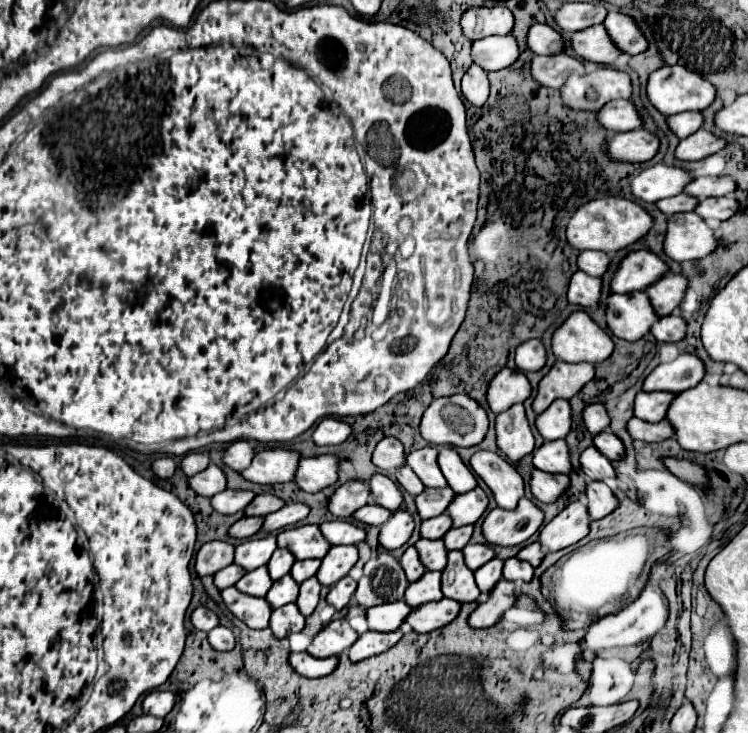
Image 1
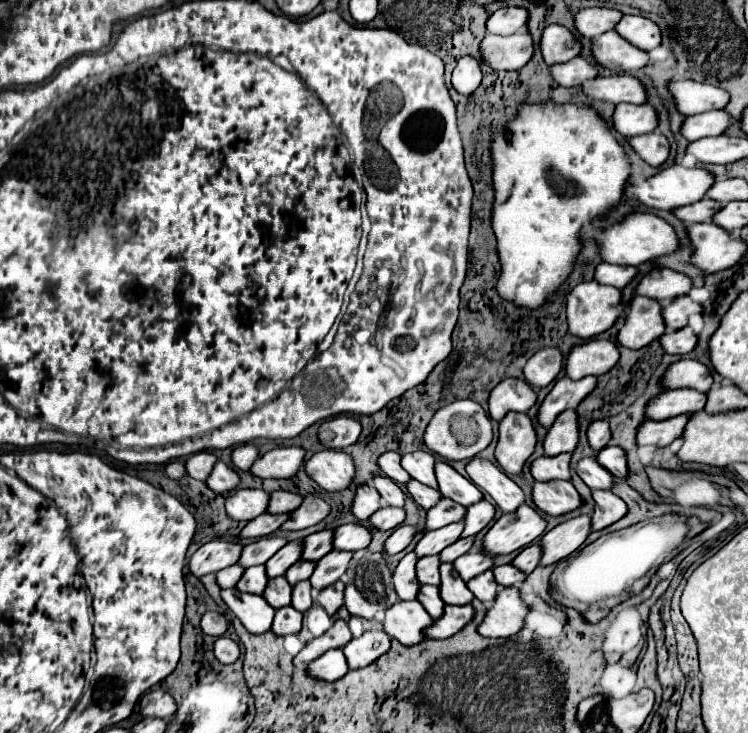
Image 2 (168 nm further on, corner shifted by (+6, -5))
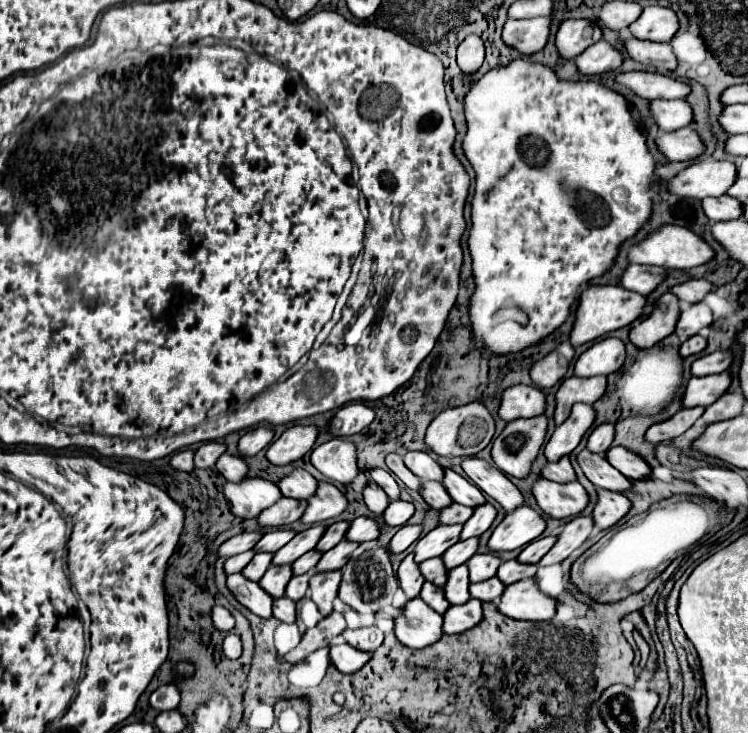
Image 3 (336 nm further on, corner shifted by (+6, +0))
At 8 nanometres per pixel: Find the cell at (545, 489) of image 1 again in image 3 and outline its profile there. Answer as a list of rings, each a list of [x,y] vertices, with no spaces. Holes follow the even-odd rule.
[[[540,477],[532,489],[538,507],[552,519],[576,517],[588,505],[588,493],[578,483],[554,483]]]

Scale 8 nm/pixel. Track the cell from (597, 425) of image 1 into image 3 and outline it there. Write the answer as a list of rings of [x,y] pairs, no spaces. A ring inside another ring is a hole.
[[[604,423],[604,425],[598,425],[590,433],[588,449],[594,451],[594,453],[606,453],[612,447],[612,441],[614,441],[614,425]]]

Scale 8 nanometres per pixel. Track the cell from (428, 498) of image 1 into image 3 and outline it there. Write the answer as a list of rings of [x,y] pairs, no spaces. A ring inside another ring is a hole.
[[[452,503],[450,507],[440,511],[440,523],[442,525],[454,525],[454,523],[466,523],[472,517],[474,509],[468,509],[460,503]]]

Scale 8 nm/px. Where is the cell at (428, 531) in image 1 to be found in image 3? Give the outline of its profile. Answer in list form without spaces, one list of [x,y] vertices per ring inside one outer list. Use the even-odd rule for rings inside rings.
[[[438,525],[436,529],[432,529],[416,543],[416,549],[414,549],[416,563],[422,563],[432,557],[442,557],[448,547],[458,543],[460,531],[462,531],[462,525]]]

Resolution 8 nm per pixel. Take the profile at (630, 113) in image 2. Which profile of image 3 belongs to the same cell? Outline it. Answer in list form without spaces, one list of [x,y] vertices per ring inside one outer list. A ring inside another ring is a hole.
[[[652,101],[650,103],[652,117],[656,119],[662,131],[676,131],[692,123],[694,113],[688,101]]]

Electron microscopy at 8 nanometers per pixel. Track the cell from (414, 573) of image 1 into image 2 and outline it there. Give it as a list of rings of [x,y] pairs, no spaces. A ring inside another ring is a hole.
[[[408,552],[394,570],[394,588],[400,600],[412,600],[416,598],[420,590],[420,582],[416,578],[416,560],[418,556],[414,552]]]

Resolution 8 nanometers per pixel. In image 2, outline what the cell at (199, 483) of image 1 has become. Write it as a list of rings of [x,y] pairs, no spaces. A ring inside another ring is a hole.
[[[218,460],[218,462],[214,464],[212,474],[210,474],[208,480],[206,480],[206,486],[208,486],[212,492],[216,492],[216,494],[224,494],[224,492],[236,490],[238,482],[240,482],[238,474],[236,474],[232,468],[228,468],[224,462]]]

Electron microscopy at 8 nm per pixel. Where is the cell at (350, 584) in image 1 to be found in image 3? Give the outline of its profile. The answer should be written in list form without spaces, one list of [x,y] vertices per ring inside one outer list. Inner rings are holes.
[[[326,571],[326,573],[312,573],[310,575],[312,601],[318,605],[318,611],[322,615],[332,613],[332,603],[338,595],[340,577],[342,577],[340,571]]]

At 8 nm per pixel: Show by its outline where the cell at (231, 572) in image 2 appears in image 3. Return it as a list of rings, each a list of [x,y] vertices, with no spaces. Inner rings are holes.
[[[252,549],[246,551],[246,553],[240,553],[240,555],[236,555],[236,557],[230,557],[230,559],[224,563],[226,575],[232,575],[232,573],[242,571],[242,569],[252,561],[252,557],[254,557],[254,551],[252,551]]]

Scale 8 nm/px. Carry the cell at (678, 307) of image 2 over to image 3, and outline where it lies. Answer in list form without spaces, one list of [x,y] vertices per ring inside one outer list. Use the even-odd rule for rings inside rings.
[[[696,303],[688,309],[684,309],[680,313],[678,325],[676,325],[676,335],[680,337],[680,341],[690,339],[692,335],[696,335],[700,329],[710,327],[712,325],[712,311],[708,309],[706,303]]]

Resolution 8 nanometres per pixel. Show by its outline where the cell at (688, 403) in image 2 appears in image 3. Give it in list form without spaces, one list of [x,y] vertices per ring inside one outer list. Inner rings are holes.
[[[722,371],[716,375],[692,377],[684,391],[684,407],[696,407],[696,405],[708,407],[710,403],[714,403],[718,397],[726,393],[730,383],[732,383],[732,377],[728,371]]]

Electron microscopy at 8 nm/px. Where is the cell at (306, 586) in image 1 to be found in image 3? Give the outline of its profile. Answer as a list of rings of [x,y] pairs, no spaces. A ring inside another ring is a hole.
[[[296,575],[296,577],[292,577],[288,587],[286,587],[286,597],[292,599],[292,601],[304,599],[304,593],[308,589],[308,579],[310,579],[310,575]]]

